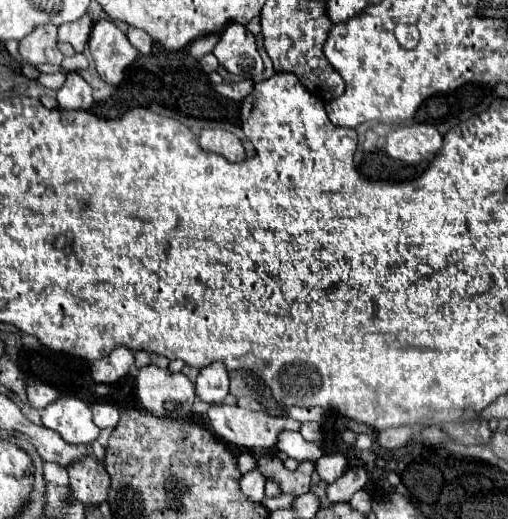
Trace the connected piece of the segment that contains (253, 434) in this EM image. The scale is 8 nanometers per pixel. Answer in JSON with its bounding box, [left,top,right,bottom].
[208,404,300,450]

